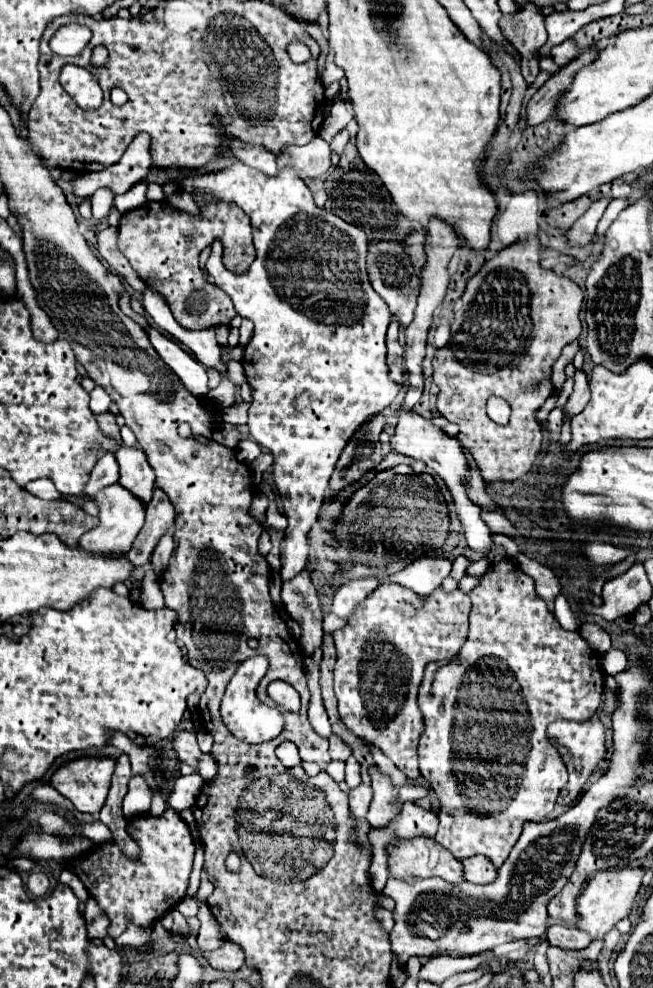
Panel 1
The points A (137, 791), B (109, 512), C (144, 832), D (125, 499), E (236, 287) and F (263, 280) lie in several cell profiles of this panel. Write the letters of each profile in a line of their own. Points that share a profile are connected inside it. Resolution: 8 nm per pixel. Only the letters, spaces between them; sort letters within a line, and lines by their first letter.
A
B D
C
E F

